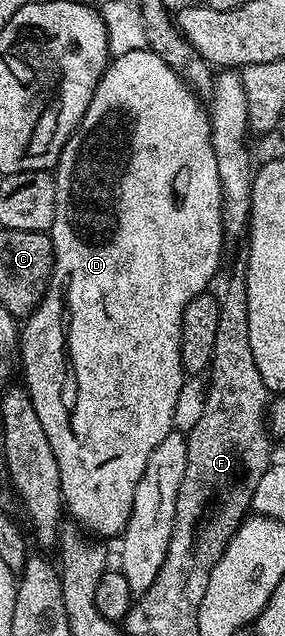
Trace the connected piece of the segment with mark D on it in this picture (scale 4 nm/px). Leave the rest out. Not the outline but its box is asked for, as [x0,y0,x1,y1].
[19,49,227,537]

